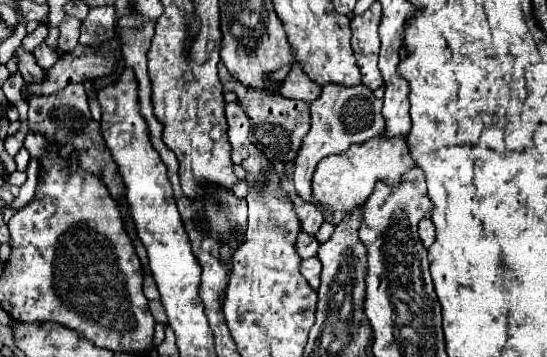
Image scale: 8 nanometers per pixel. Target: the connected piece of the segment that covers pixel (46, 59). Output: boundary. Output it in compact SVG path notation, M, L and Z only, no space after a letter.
M42 44L42 48L36 48L36 50L34 50L34 56L36 56L38 64L40 64L42 68L46 68L46 70L50 70L50 68L54 66L54 62L60 58L58 50L56 50L56 48L46 48L46 44Z

